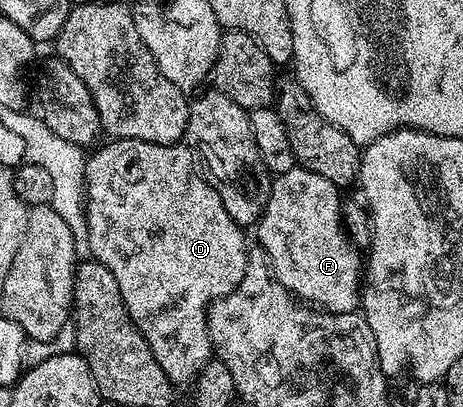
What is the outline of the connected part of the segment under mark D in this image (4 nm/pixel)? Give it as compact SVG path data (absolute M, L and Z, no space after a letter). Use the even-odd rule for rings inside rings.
M130 137L109 139L106 142L105 146L102 144L94 148L88 154L85 163L85 230L89 236L89 252L92 260L103 263L103 267L107 267L111 275L115 275L115 283L119 283L119 295L123 295L123 303L135 327L141 332L143 339L147 339L147 347L151 347L151 355L159 359L159 367L163 367L169 382L175 387L192 386L200 377L203 367L214 356L213 344L209 338L209 306L214 301L220 301L222 297L231 295L231 291L235 291L235 287L243 283L249 258L249 249L247 244L245 245L246 230L237 225L235 219L231 219L231 215L227 215L227 207L223 207L223 199L219 199L216 189L203 176L195 160L195 154L188 144L164 145Z

